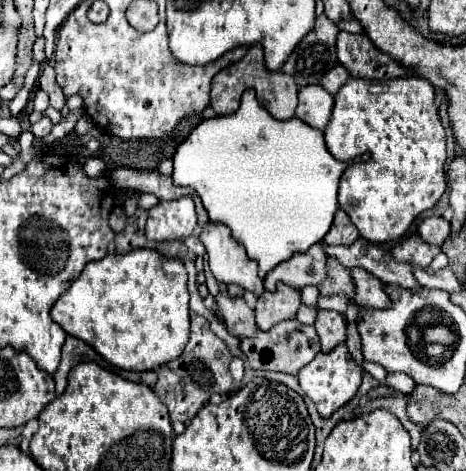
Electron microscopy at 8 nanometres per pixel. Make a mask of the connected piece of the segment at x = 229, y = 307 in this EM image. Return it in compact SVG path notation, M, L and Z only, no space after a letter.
M218 292L216 304L220 310L220 316L232 336L244 338L256 332L256 322L254 322L254 310L248 308L242 296L230 296L228 292Z

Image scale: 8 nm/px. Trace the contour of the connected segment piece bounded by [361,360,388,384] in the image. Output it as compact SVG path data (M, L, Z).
M364 360L361 366L365 372L371 374L379 383L383 384L385 382L388 373L379 364Z

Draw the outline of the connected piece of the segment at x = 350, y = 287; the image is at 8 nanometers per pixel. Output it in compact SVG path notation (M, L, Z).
M328 258L326 260L326 270L328 270L328 278L322 284L318 284L320 294L330 296L330 294L342 292L342 294L348 294L352 298L354 296L354 284L350 282L348 268L344 268L338 260Z

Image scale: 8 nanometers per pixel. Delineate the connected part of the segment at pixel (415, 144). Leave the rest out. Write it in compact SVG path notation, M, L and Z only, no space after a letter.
M408 76L398 80L388 80L388 92L384 94L370 94L370 81L362 78L350 78L338 94L334 96L334 108L330 120L324 128L324 142L328 152L342 160L354 162L354 158L362 154L370 154L368 162L356 162L346 168L344 178L338 186L338 204L354 226L358 228L360 236L368 242L388 242L400 238L408 226L414 222L418 214L430 210L446 190L446 134L438 118L436 94L434 86L426 82L422 76Z

